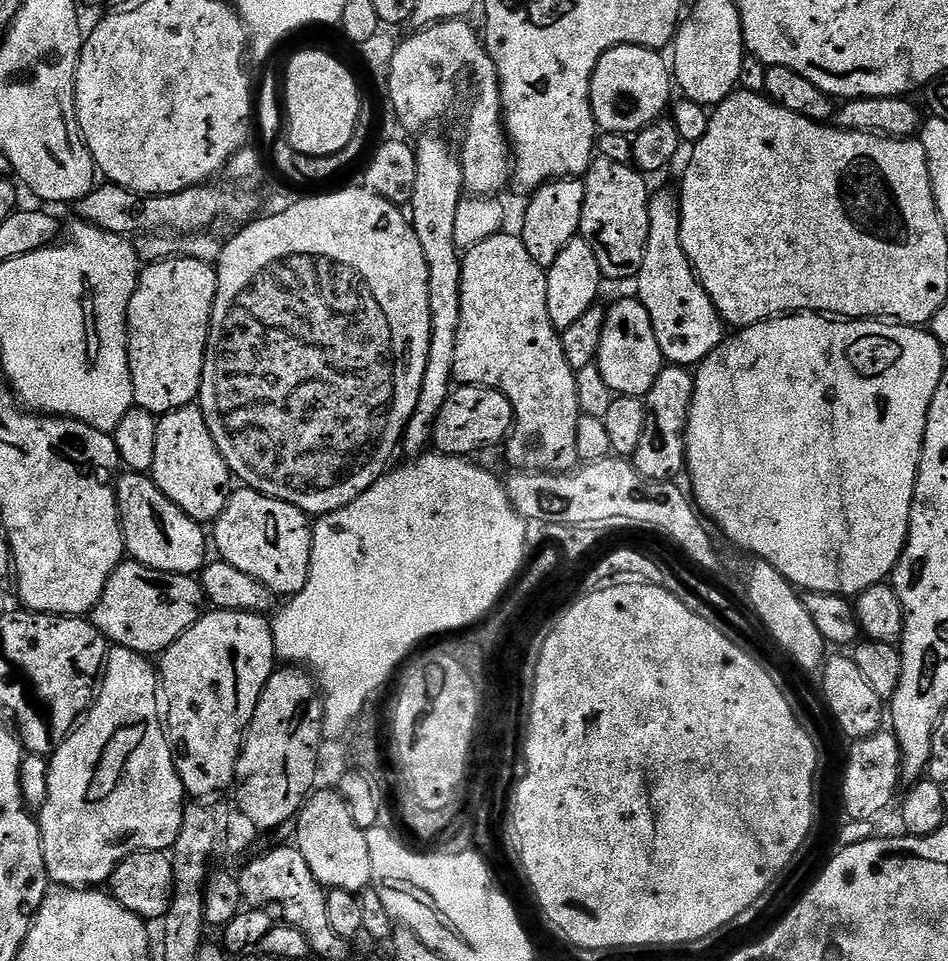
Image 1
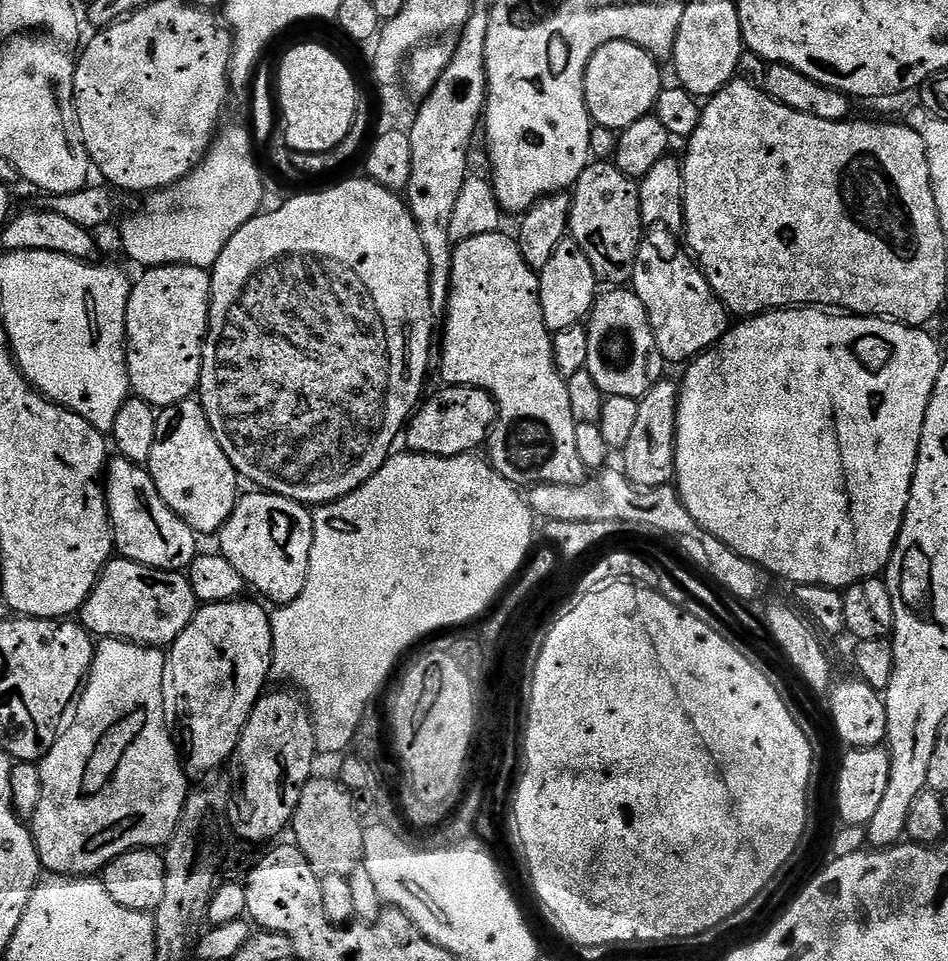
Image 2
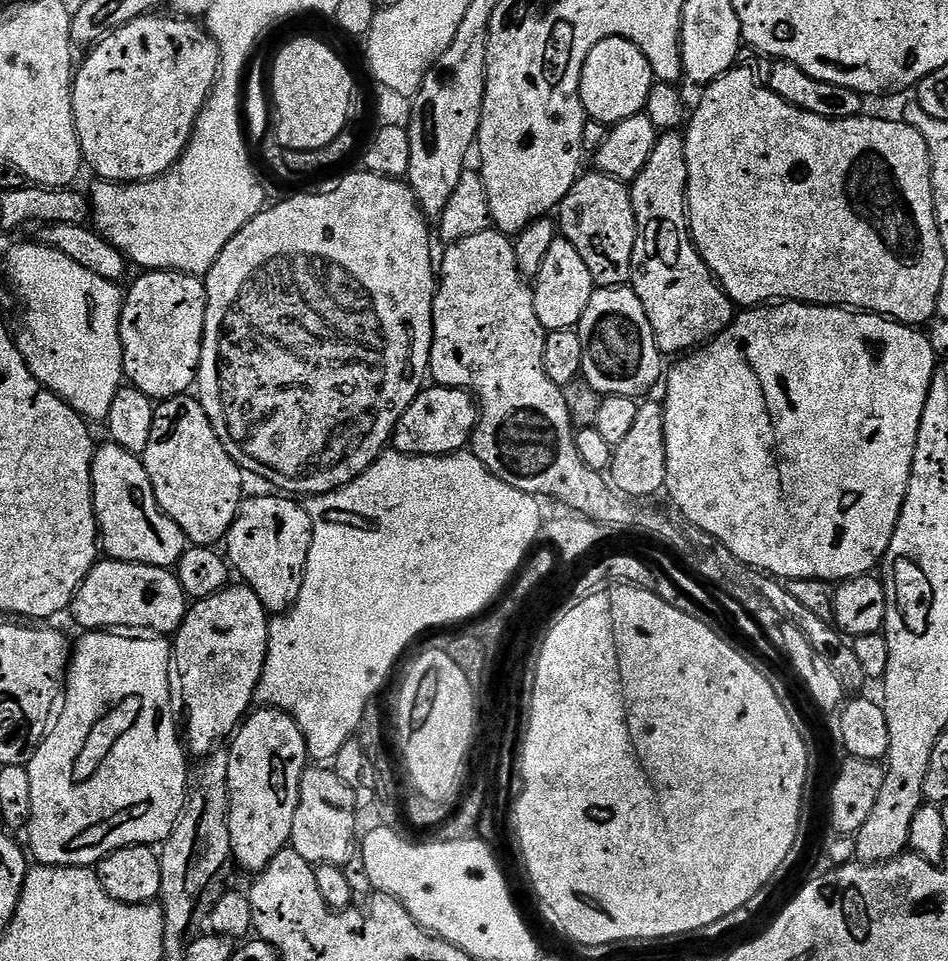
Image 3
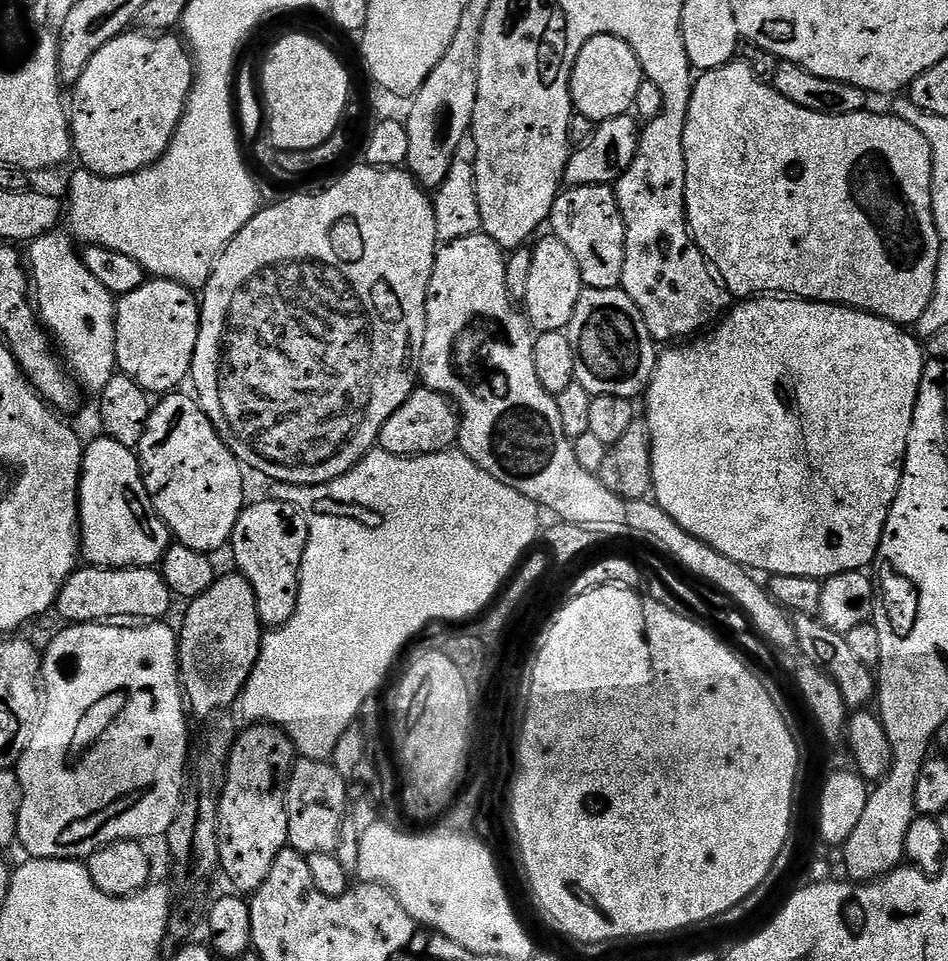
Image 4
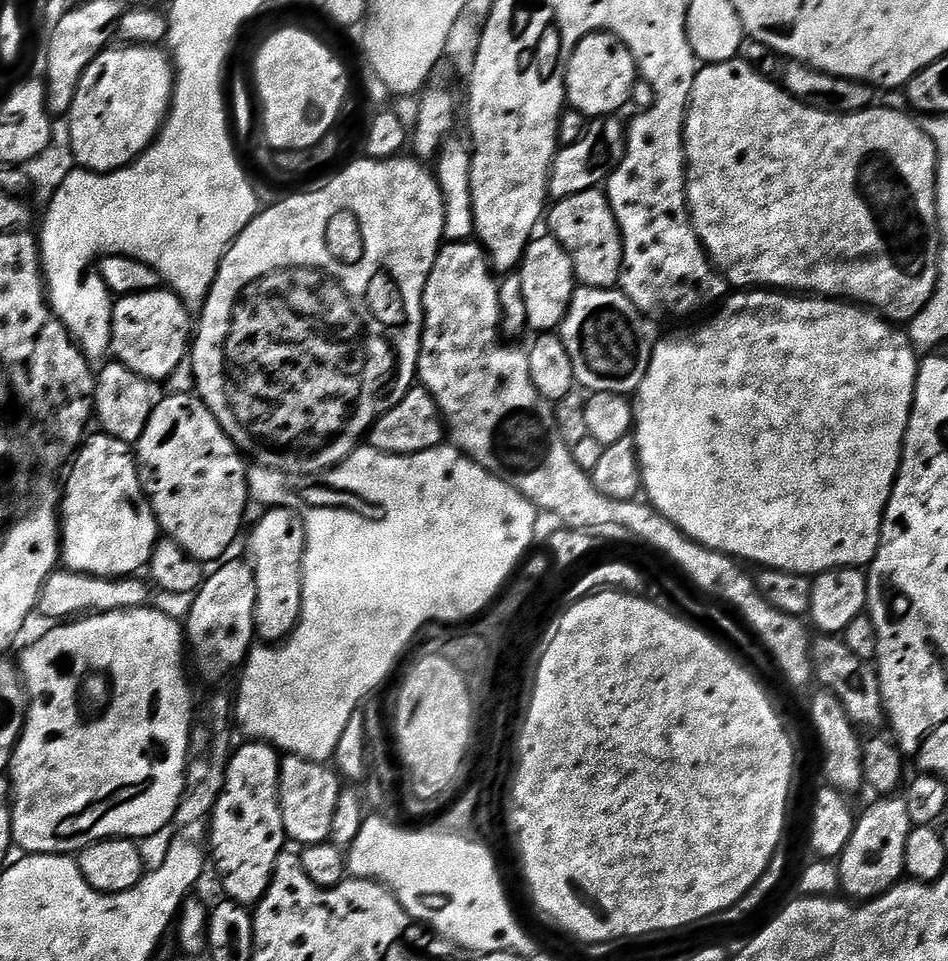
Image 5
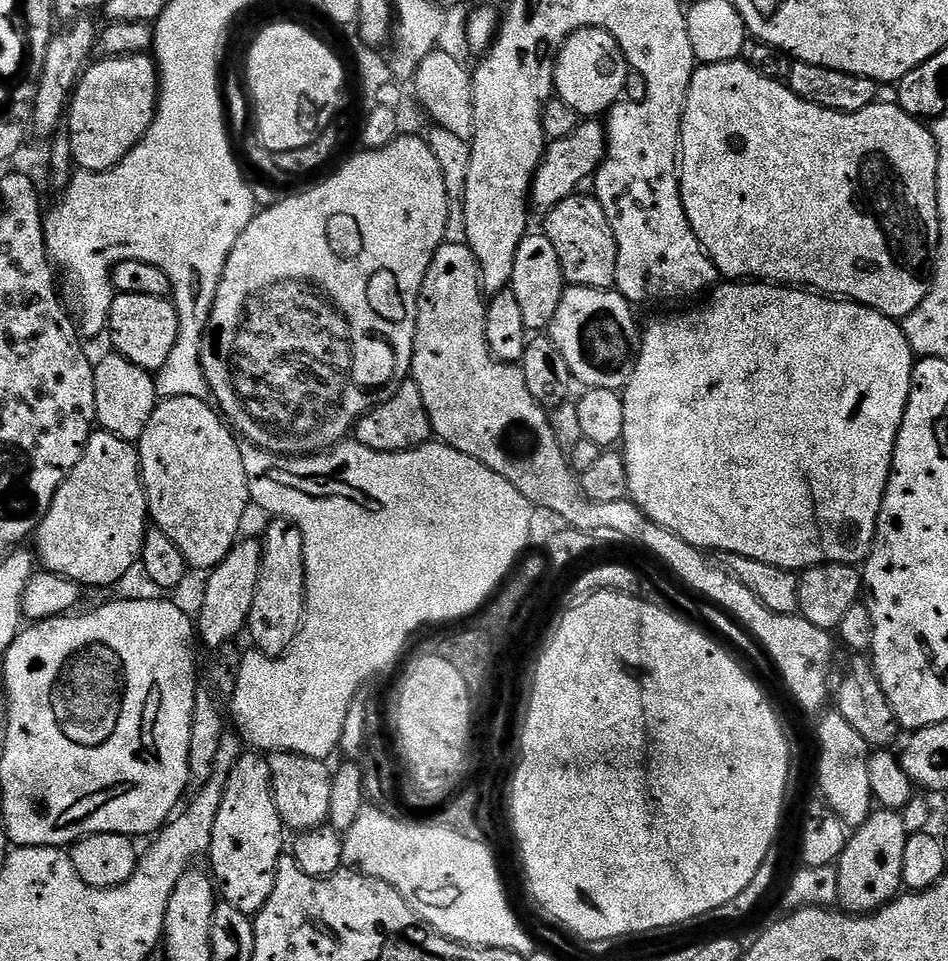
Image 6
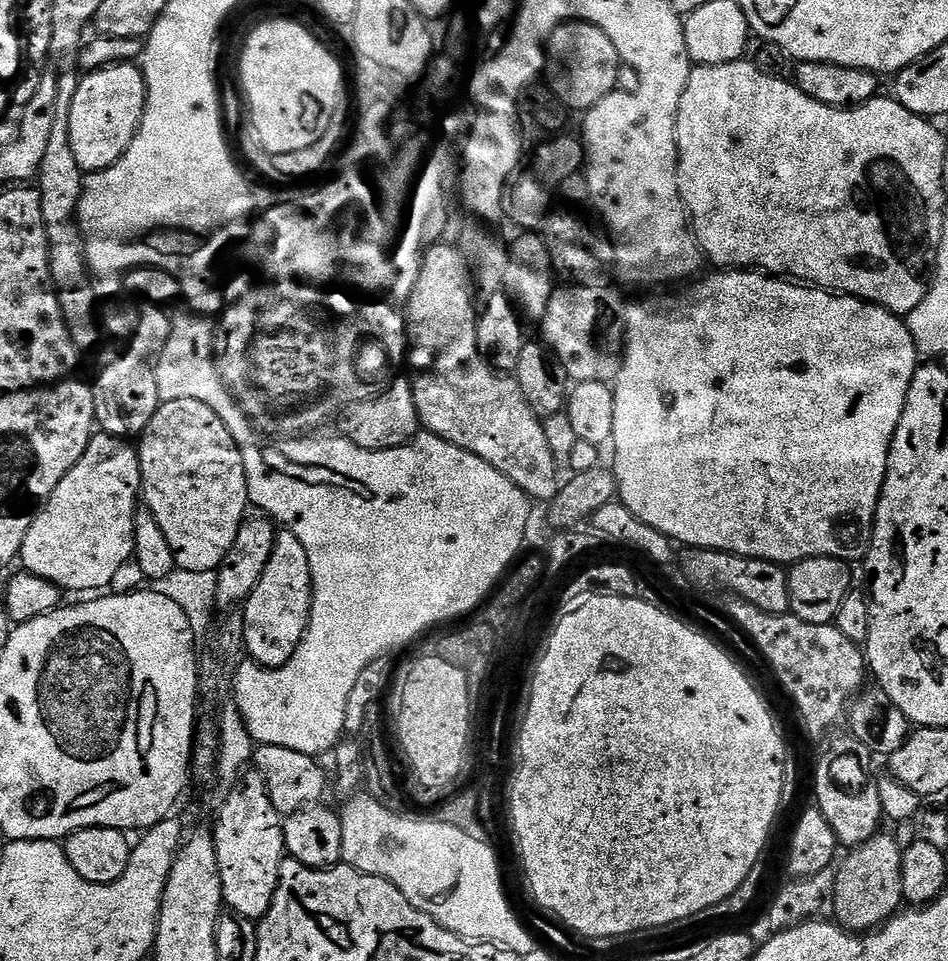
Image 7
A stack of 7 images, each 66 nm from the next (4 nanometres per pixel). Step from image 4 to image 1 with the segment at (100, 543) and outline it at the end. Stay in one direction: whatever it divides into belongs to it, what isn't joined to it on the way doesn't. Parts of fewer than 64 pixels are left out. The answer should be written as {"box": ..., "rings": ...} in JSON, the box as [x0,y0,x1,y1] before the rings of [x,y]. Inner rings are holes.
{"box":[115,471,210,577],"rings":[[[125,471],[124,477],[115,481],[116,485],[116,505],[120,511],[120,525],[124,531],[124,547],[127,555],[135,563],[144,564],[147,568],[153,568],[159,572],[173,572],[183,576],[195,577],[203,569],[206,561],[209,559],[208,548],[210,552],[210,540],[204,537],[205,529],[196,520],[192,520],[158,486],[152,481],[151,475],[143,472]]]}

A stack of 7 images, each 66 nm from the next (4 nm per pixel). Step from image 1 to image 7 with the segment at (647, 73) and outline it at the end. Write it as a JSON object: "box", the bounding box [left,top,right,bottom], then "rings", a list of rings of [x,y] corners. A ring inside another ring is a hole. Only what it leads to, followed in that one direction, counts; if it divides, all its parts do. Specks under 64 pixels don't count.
{"box":[547,22,622,109],"rings":[[[569,22],[561,24],[547,43],[547,59],[553,64],[560,64],[552,72],[552,88],[557,100],[565,109],[593,108],[602,98],[617,91],[618,70],[622,63],[622,52],[610,42],[608,37],[597,24]]]}

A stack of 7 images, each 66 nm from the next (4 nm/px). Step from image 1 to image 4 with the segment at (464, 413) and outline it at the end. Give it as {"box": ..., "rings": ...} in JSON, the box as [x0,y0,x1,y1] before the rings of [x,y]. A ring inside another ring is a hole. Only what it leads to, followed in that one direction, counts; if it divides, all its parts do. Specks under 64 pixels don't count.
{"box":[378,386,461,456],"rings":[[[417,386],[410,398],[390,414],[378,444],[383,451],[395,456],[429,456],[435,452],[447,452],[459,441],[461,423],[461,413],[453,401],[434,390]]]}

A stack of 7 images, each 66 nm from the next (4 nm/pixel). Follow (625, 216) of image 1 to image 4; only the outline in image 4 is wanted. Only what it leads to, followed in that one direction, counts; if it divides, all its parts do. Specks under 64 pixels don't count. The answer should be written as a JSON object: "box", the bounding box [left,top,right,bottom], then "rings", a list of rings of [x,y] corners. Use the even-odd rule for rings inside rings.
{"box":[550,184,627,290],"rings":[[[606,184],[578,186],[577,188],[565,187],[553,204],[550,226],[551,224],[551,235],[557,236],[562,242],[566,242],[566,246],[570,246],[570,254],[574,254],[574,258],[584,274],[584,283],[587,287],[598,290],[621,287],[622,270],[626,266],[627,227],[624,224],[620,204],[616,200],[615,187]]]}

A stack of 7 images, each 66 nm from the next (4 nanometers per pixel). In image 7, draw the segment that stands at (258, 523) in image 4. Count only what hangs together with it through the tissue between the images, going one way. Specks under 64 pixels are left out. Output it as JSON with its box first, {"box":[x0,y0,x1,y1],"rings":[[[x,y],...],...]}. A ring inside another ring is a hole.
{"box":[242,531,312,668],"rings":[[[277,531],[270,562],[266,562],[258,586],[254,586],[242,605],[244,650],[250,660],[263,668],[278,668],[290,662],[308,630],[311,608],[312,571],[306,546],[302,546],[292,532]]]}

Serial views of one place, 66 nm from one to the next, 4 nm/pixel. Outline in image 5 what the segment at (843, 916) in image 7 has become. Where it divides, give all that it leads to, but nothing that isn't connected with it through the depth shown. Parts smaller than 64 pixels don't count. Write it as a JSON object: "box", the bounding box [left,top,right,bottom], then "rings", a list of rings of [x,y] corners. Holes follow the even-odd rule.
{"box":[838,798,914,902],"rings":[[[876,798],[863,813],[857,815],[856,825],[838,857],[840,887],[845,897],[856,902],[872,900],[901,883],[905,875],[906,838],[914,825],[910,822],[910,810],[903,802],[892,798]]]}

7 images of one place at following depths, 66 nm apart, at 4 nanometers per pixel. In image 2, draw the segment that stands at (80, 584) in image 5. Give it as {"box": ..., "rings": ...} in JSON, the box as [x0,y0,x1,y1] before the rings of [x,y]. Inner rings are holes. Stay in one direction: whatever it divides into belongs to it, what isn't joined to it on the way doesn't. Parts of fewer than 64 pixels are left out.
{"box":[78,558,198,648],"rings":[[[113,558],[78,613],[78,622],[96,638],[131,640],[149,648],[170,646],[194,618],[198,601],[184,572],[167,572],[133,560]]]}

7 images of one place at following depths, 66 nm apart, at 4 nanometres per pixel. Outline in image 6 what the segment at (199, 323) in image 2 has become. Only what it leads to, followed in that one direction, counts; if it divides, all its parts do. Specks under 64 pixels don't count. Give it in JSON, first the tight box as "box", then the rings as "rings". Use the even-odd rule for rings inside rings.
{"box":[107,294,178,373],"rings":[[[146,294],[113,295],[110,314],[108,315],[107,335],[112,335],[112,344],[119,355],[125,356],[130,362],[142,366],[146,371],[155,373],[160,369],[174,349],[178,337],[178,314],[171,299],[163,296],[147,296]]]}

